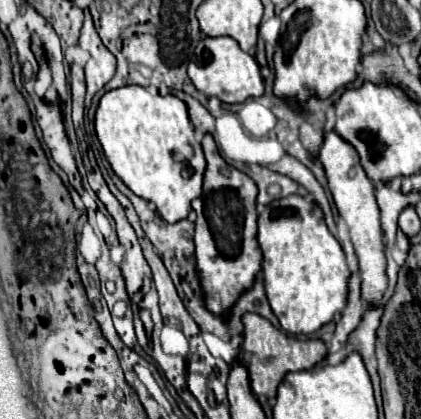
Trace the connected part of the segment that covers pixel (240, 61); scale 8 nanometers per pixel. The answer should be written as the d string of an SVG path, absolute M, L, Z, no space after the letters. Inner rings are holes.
M204 37L196 49L194 61L188 64L188 76L206 97L218 97L222 103L242 103L248 97L264 93L260 67L252 55L242 51L232 37Z

